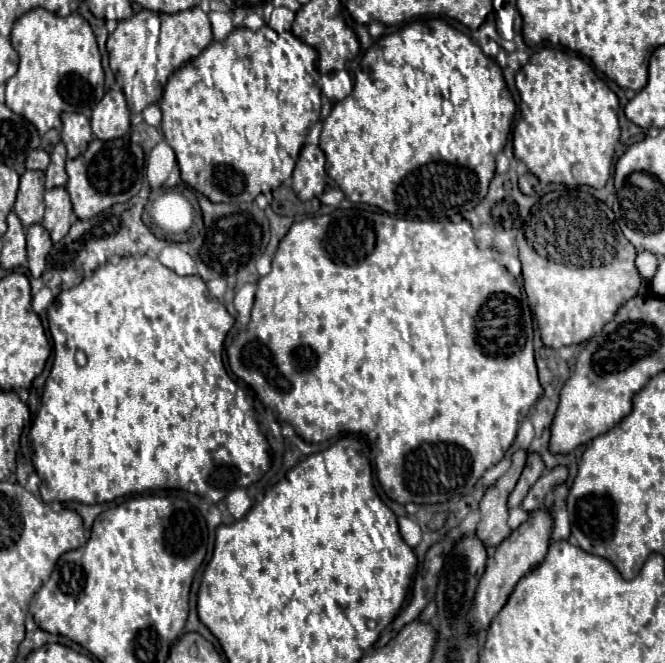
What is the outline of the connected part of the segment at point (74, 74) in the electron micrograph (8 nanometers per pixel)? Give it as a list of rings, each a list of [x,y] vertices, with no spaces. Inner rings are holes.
[[[42,7],[24,13],[12,27],[12,45],[20,55],[18,73],[6,81],[6,105],[12,107],[18,115],[24,115],[30,123],[36,125],[40,135],[48,129],[60,129],[60,115],[64,111],[76,111],[90,117],[92,107],[104,95],[104,69],[100,63],[100,51],[96,45],[96,37],[88,25],[88,21],[80,13],[72,13],[68,17],[58,17]]]

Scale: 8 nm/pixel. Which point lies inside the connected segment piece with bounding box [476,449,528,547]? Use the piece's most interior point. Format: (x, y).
(493, 528)

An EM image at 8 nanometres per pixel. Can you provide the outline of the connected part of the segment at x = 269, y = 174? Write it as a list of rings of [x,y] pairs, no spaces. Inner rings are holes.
[[[268,25],[260,27],[258,31],[250,31],[246,27],[238,27],[234,29],[228,39],[224,43],[212,43],[208,45],[196,59],[188,61],[184,67],[176,69],[166,87],[164,87],[164,97],[160,101],[160,109],[162,109],[162,133],[164,137],[168,135],[168,145],[174,149],[176,153],[176,161],[182,173],[182,179],[194,187],[196,191],[200,191],[202,195],[206,195],[208,199],[212,199],[214,203],[234,203],[236,199],[244,199],[246,201],[254,201],[256,195],[262,191],[262,185],[270,185],[272,189],[282,185],[294,171],[296,159],[300,155],[300,149],[306,141],[306,135],[310,131],[310,127],[320,119],[320,87],[318,87],[318,53],[314,47],[306,45],[304,41],[300,41],[291,31],[277,33],[274,29],[270,29]]]

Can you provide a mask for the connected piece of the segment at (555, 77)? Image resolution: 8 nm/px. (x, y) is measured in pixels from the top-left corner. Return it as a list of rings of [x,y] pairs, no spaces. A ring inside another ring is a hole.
[[[542,49],[538,53],[534,53],[530,57],[530,61],[516,74],[515,84],[518,91],[520,91],[521,101],[519,109],[521,117],[515,124],[514,133],[512,133],[512,139],[514,139],[514,157],[520,159],[520,161],[524,161],[526,167],[528,167],[528,171],[534,173],[544,183],[564,183],[568,188],[588,185],[596,187],[596,189],[602,189],[606,185],[608,177],[610,177],[610,167],[612,167],[612,157],[614,157],[614,145],[620,139],[620,125],[618,125],[618,115],[616,115],[616,111],[618,111],[618,97],[610,91],[610,87],[594,73],[594,69],[584,59],[572,57],[566,51],[562,51],[562,49]]]

